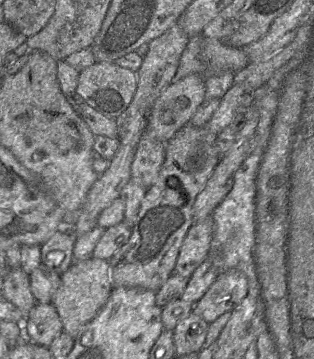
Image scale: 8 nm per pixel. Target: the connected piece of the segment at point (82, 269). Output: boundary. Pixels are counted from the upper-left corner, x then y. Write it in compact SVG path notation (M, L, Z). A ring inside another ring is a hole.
M93 256L83 261L74 261L61 274L61 284L51 301L61 319L63 331L75 338L80 329L91 321L106 304L112 289L108 261Z

